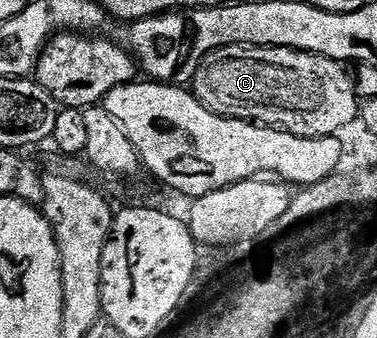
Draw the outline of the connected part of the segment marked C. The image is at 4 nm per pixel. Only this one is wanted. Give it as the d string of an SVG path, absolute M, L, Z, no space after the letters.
M232 45L231 47L216 49L204 56L198 68L195 69L192 76L192 94L210 111L215 111L217 115L227 115L229 119L244 119L254 125L265 125L300 137L308 137L309 139L323 139L329 135L337 136L342 133L338 131L342 131L345 127L350 127L353 123L356 123L360 115L360 100L354 88L354 80L351 72L343 64L337 63L335 59L304 53L303 51L293 51L287 47L241 47L240 45Z

